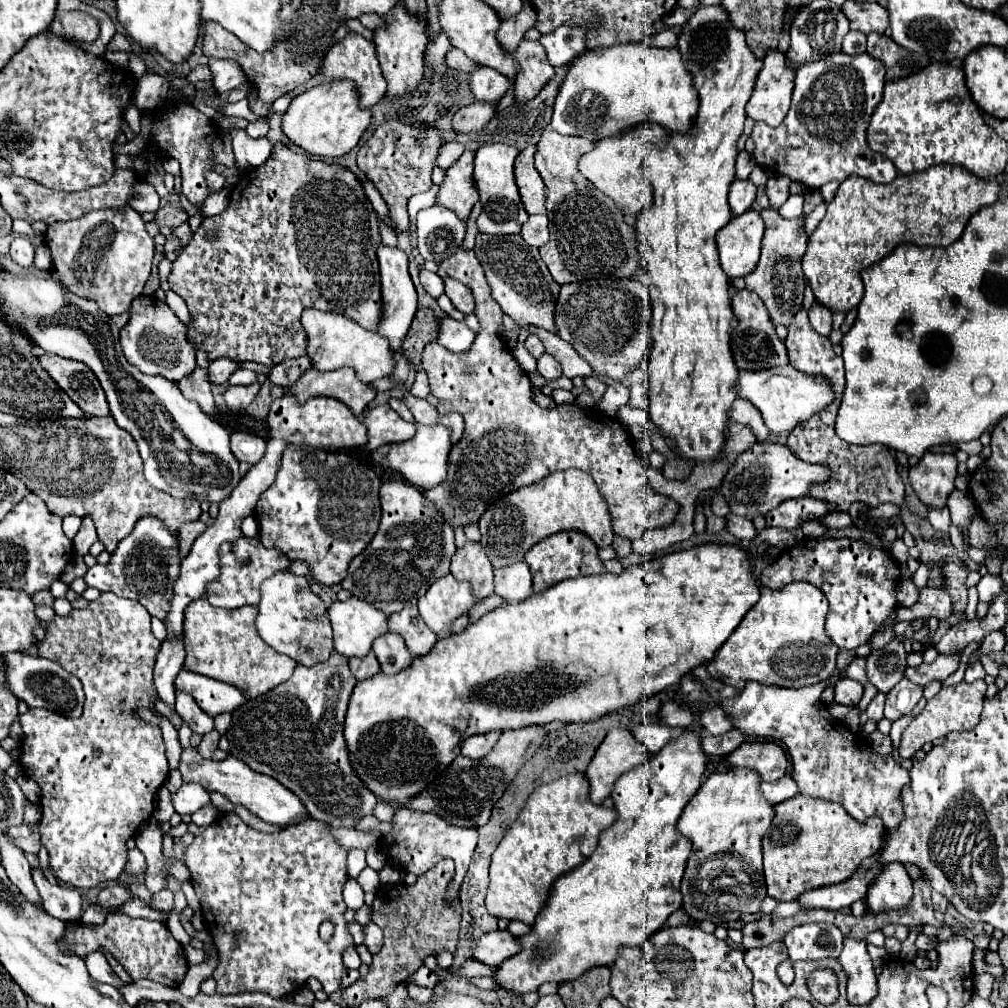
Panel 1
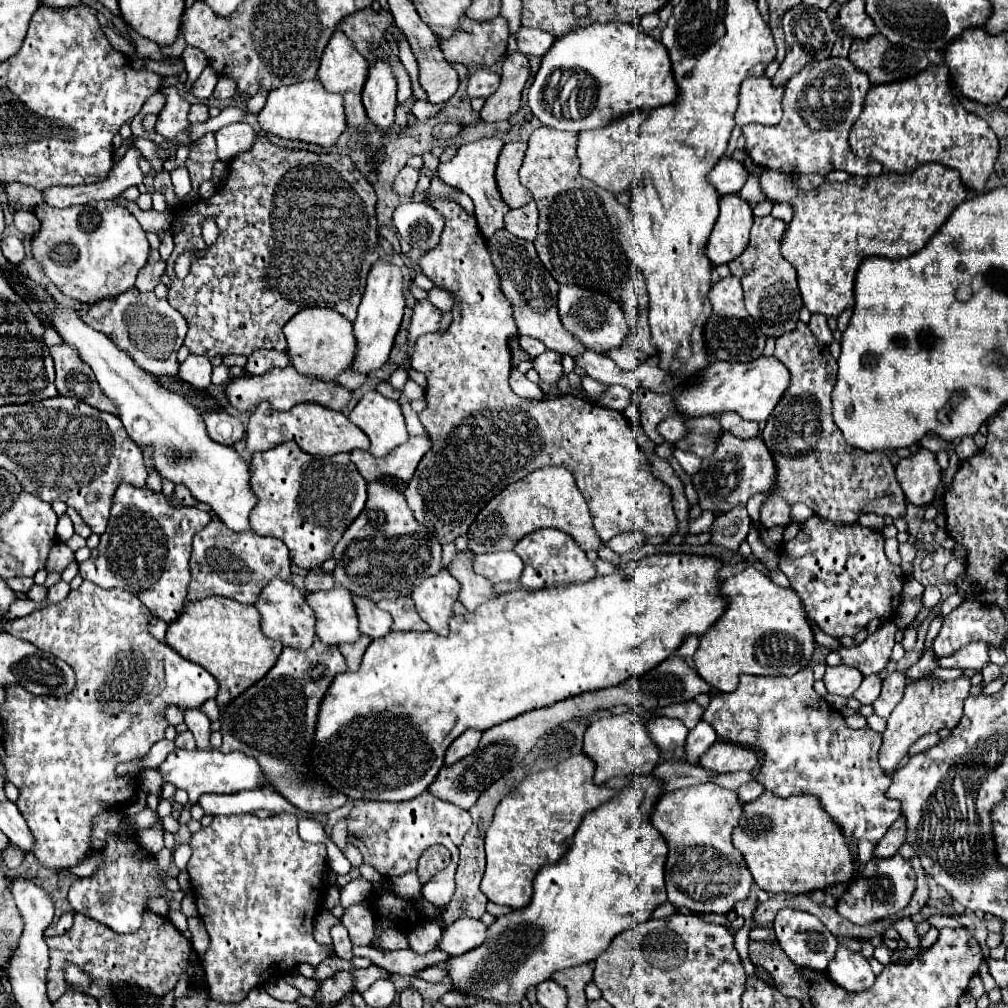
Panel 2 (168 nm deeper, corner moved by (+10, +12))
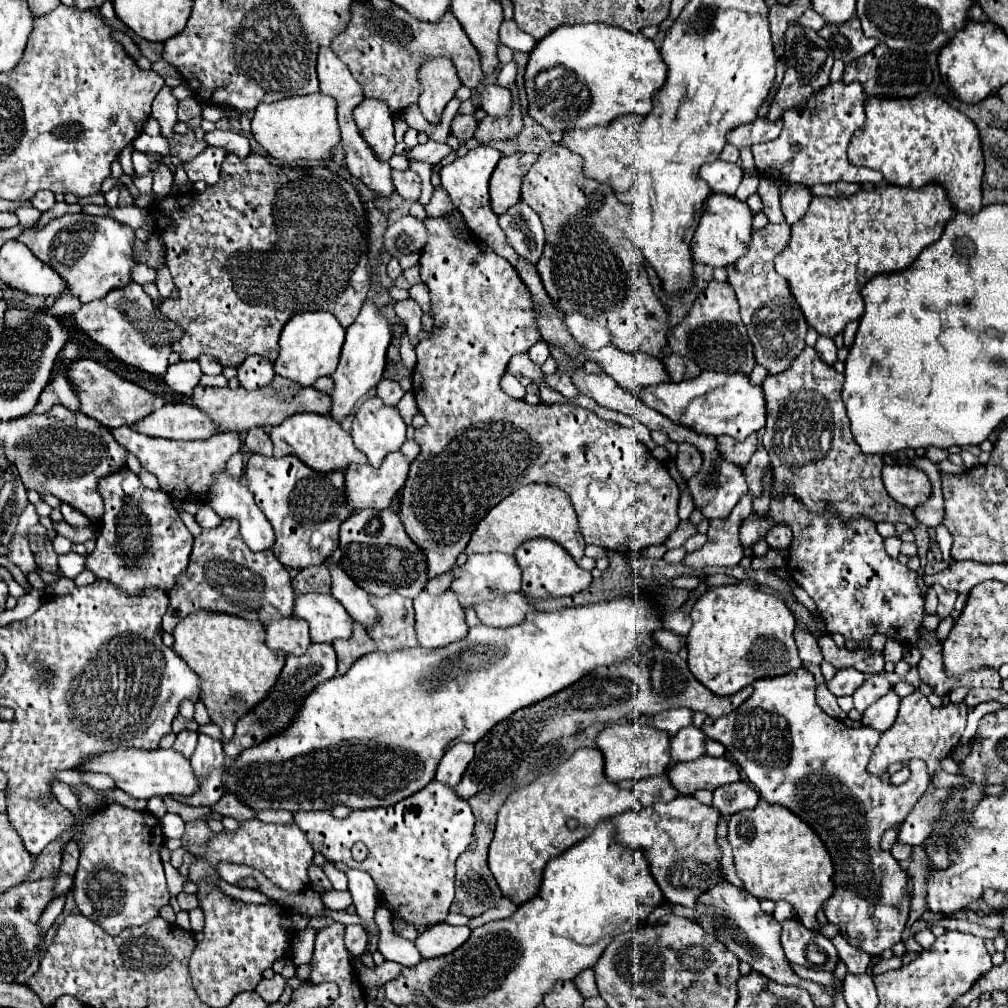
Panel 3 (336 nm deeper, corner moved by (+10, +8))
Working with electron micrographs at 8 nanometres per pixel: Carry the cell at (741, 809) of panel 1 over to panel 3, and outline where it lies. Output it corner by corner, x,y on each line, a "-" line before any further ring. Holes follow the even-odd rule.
678,795
670,803
656,803
648,809
648,815
636,819
636,811
628,811
608,821
616,829
616,841
634,851
642,851
650,873
660,885
664,897
670,903
696,907
696,897
716,883
720,869
720,851
716,847
716,823
720,813
714,807
700,805
694,797

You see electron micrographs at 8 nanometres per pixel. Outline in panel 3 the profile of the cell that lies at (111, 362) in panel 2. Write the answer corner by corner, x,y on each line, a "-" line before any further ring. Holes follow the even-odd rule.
228,471
224,473
218,473
214,477
214,485
212,485
212,491
208,493
206,497
206,505
212,507
222,519
228,519
228,517
236,517
240,521
240,533
246,541
246,545
252,549
252,551
268,551
272,549
274,541
276,541
276,535
274,535
274,529
272,525
268,523
268,519
264,517
264,513
258,509
258,505
254,503
254,495
248,491
248,487
244,487
240,481
232,479
228,475

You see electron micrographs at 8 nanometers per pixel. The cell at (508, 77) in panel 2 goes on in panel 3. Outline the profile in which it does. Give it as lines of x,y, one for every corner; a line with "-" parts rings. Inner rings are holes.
510,87
512,95
514,95
514,107
510,111
510,115
506,115
504,119
492,119
492,117
484,117
478,123
478,129
474,133
474,139
480,145
490,145
492,141
498,139
514,139
520,135
524,123
520,117
520,103
518,103
518,89

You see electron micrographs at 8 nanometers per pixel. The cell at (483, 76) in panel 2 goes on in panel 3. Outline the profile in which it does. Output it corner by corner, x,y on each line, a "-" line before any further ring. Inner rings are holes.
486,85
480,105
486,111
486,115
490,115
490,117
498,119
498,117
508,115
508,111
512,107
510,89
504,89
500,85

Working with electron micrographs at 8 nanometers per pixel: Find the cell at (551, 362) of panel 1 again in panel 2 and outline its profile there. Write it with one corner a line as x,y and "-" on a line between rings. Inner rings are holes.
548,349
534,359
534,369
544,383
556,383
562,377
562,355

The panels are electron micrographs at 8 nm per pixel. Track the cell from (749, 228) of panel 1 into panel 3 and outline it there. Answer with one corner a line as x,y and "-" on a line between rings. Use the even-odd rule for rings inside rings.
712,193
704,201
704,211
702,211
698,229
694,233
694,239
690,243
692,261
704,263
710,267
728,267
736,263
736,259
740,259
740,255
744,255
744,251
748,249
748,241
753,232
752,221
753,213
746,203
730,195

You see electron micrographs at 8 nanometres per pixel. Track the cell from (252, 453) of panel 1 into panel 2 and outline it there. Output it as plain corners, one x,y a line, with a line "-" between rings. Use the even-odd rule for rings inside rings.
222,411
222,413
202,413
202,417
204,417
204,423
206,423
208,435
222,445
234,447
246,435
244,423
238,417
226,413
226,411

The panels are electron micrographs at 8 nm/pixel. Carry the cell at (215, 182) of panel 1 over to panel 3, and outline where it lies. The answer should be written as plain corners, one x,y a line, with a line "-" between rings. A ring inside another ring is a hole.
162,161
154,167
154,187
152,191
156,195
168,195
172,191
172,185
174,185
174,175
172,171
168,169
168,165
164,165

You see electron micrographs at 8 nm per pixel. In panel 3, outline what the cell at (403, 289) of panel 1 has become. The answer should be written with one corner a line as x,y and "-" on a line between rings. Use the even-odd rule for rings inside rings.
366,301
356,321
346,329
346,341
342,345
340,363
336,371
330,373
330,379
334,381
334,391
330,393
330,401
332,401
330,417
336,423
348,417
356,401
362,399
382,379
382,371
386,363
386,349
388,349
390,339
392,339
392,333
390,333
388,321
380,315
378,307
372,301

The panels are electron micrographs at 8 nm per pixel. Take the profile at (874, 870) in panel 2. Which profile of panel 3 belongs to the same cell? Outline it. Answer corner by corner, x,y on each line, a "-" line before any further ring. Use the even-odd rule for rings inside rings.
802,667
786,675
758,679
752,685
754,693
750,699
746,699
736,711
724,717
706,719
702,731
708,739
718,741
726,747
726,753
730,753
732,759
740,765
748,781
756,787
756,791
760,791
762,799
790,809
804,823
808,823
824,841
834,863
836,885
832,897
822,907
826,919
840,927
842,937
852,947
868,955
880,955
882,951
892,949
898,941
902,941
902,931
908,921
910,899
908,895
904,895
904,891
910,891
910,885
908,873
900,869
898,861
888,851
880,849
880,837
888,827
902,823
908,811
912,811
916,799
920,799
920,795
924,795
930,787
930,777
924,763
914,761
914,767
910,767
910,779
900,787
870,775
866,771
866,765
876,743
880,741
880,733
872,731
870,727
846,727
840,719
834,719
824,713
816,705
814,675

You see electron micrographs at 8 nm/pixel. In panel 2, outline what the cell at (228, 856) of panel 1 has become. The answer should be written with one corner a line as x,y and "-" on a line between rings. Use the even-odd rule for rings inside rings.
280,813
266,819
254,815
216,815
208,827
202,827
192,835
188,845
192,847
188,875
198,915
210,935
210,947
202,959
202,967
212,999
240,1003
252,987
282,977
302,963
318,967
332,955
332,947
318,943
312,933
314,917
318,915
322,897
328,889
326,845
302,841
298,837
296,815

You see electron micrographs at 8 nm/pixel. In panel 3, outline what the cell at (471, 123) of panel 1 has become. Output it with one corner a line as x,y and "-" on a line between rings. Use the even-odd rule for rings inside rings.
432,139
424,145
418,145
418,149
410,149
406,153
408,161
422,161
428,165
436,165
446,155
450,155
450,147
446,143
436,143

